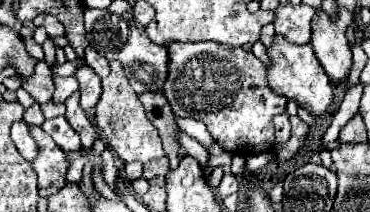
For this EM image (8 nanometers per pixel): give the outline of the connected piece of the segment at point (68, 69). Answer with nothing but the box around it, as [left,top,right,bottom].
[53,59,84,77]

